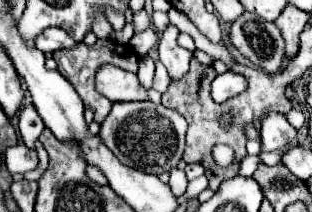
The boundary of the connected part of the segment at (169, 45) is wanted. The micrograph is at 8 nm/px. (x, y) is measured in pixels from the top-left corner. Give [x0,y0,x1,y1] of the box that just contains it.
[159,25,193,79]

